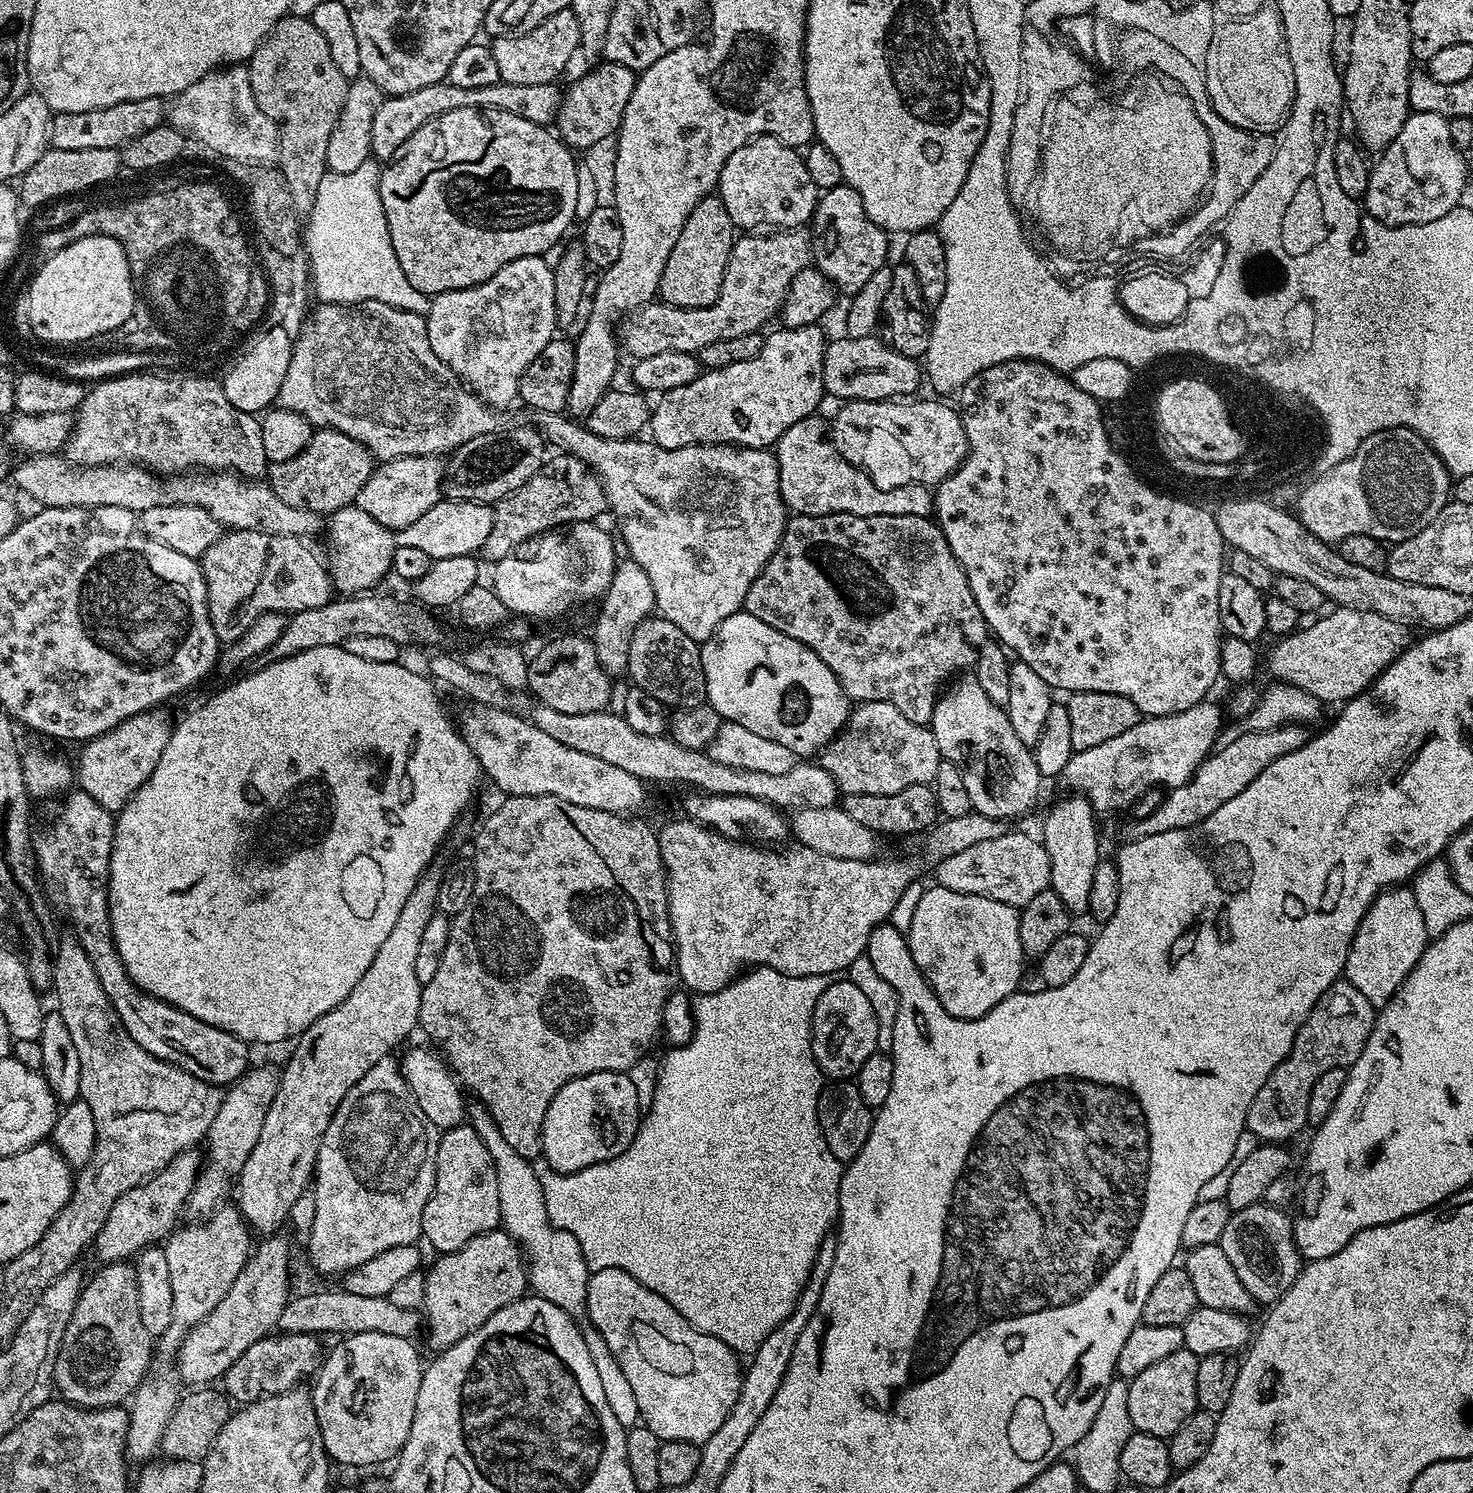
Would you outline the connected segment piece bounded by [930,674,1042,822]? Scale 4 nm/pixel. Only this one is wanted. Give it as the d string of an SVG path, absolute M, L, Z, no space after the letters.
M961 675L948 687L936 701L930 725L941 757L959 764L975 811L995 820L1011 821L1011 816L1022 815L1040 792L1042 777L1036 757L1029 745L1014 734L1007 711L986 698L986 690L982 690L975 675Z

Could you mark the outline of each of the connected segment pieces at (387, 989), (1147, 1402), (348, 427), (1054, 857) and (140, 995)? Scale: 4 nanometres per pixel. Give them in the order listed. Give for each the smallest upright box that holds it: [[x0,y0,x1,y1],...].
[[238,874,439,1234],[1128,1348,1200,1438],[278,300,501,461],[1042,794,1102,914],[35,790,250,1086]]

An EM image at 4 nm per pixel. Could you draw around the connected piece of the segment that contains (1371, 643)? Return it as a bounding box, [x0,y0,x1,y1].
[1269,607,1410,702]

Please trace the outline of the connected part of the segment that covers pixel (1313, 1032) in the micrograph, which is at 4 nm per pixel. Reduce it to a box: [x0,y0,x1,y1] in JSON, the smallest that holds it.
[1246,978,1377,1145]

